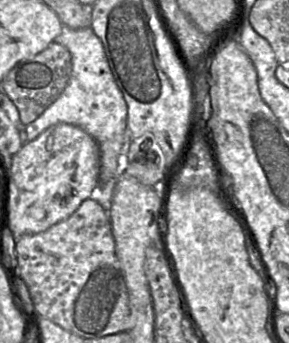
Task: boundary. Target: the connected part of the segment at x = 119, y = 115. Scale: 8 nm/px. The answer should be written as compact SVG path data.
M63 24L55 42L65 46L71 55L72 72L61 95L33 122L25 126L26 142L37 138L44 130L58 123L80 127L98 143L100 150L99 182L117 178L127 154L127 104L116 84L104 47L91 27L73 29Z

